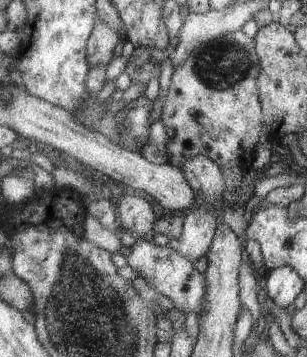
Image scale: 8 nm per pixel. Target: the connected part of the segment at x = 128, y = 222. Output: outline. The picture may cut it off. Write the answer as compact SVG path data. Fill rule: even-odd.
M136 195L118 197L118 215L121 228L136 233L142 239L149 238L154 230L156 213L154 207Z

